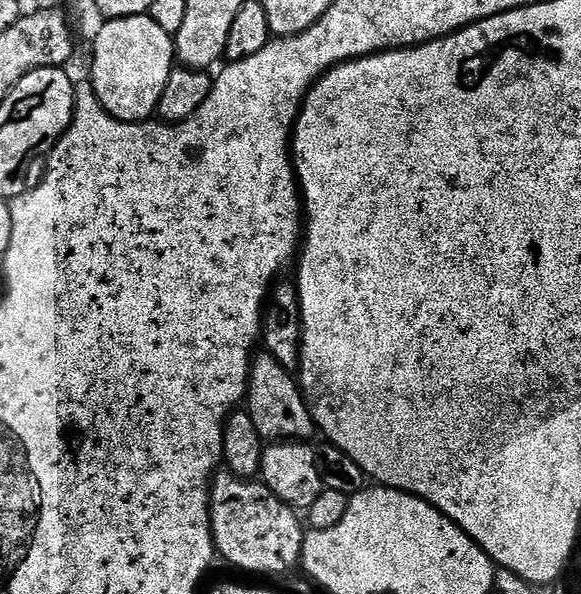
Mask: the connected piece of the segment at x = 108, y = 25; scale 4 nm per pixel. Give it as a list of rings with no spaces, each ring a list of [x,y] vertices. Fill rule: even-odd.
[[[148,14],[105,19],[103,23],[90,51],[92,89],[98,102],[123,124],[151,121],[176,60],[174,37],[166,34]]]

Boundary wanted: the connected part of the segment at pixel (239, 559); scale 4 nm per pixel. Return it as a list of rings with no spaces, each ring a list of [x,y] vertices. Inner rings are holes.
[[[224,470],[212,481],[212,543],[215,551],[220,552],[236,568],[244,572],[259,574],[263,569],[288,567],[302,554],[303,540],[300,538],[299,525],[302,523],[297,509],[283,504],[262,482],[252,478],[241,478]]]

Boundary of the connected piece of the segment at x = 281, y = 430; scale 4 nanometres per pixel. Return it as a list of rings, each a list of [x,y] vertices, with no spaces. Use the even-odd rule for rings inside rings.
[[[257,355],[250,364],[248,377],[248,395],[246,411],[254,418],[254,426],[258,426],[258,434],[266,442],[283,442],[286,440],[311,441],[317,435],[316,423],[304,401],[297,377],[287,372],[273,356]]]

